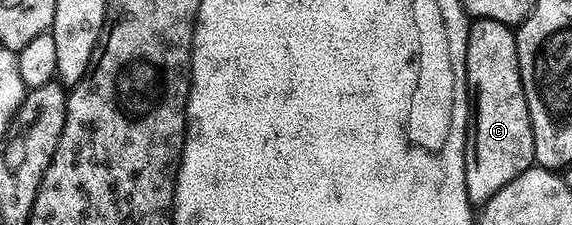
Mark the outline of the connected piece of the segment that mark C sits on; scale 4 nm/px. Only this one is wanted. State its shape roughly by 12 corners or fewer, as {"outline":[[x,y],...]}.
{"outline":[[470,24],[469,204],[534,168],[510,26]]}

